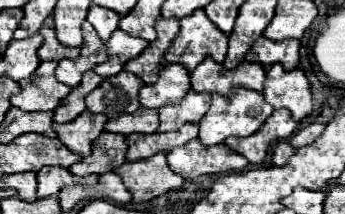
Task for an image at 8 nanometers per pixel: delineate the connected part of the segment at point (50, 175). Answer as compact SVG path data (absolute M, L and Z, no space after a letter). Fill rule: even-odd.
M44 167L44 169L38 171L38 197L56 195L62 187L76 185L76 183L96 185L98 183L98 175L76 177L76 175L68 173L68 169L64 169L64 167Z

